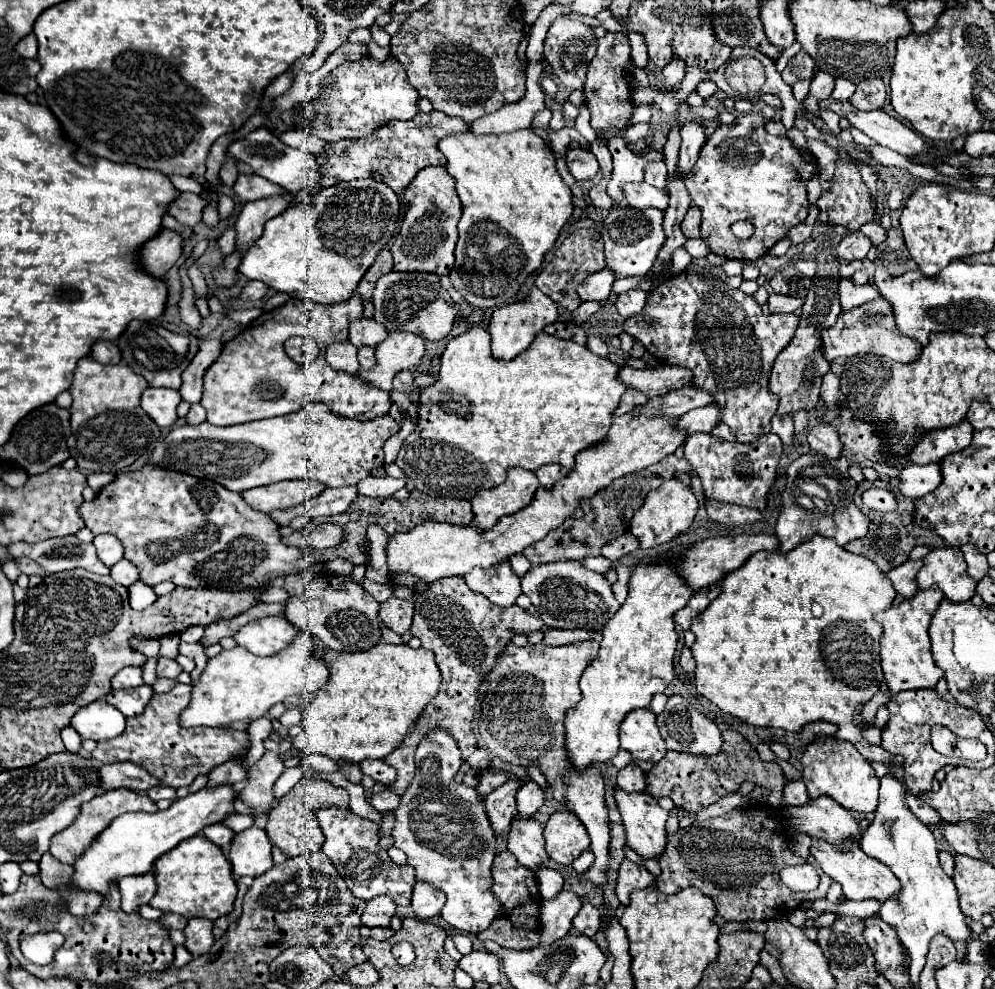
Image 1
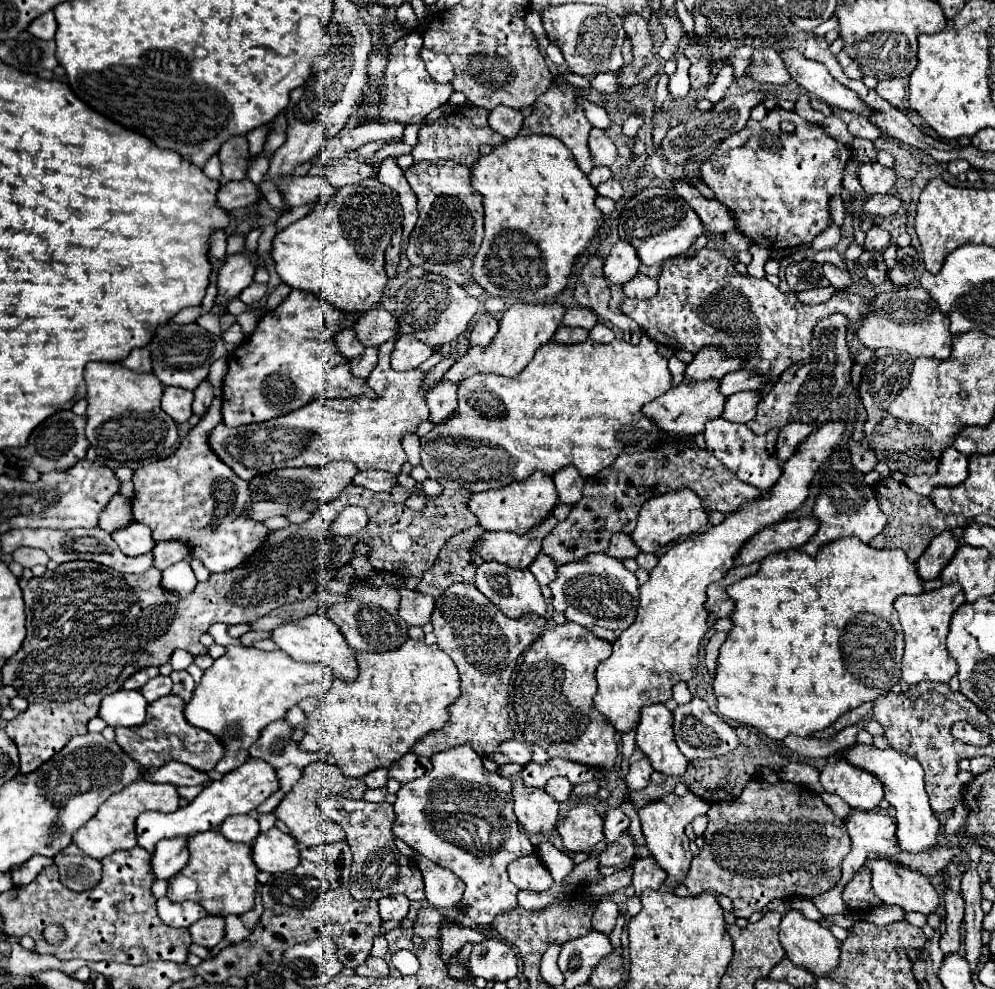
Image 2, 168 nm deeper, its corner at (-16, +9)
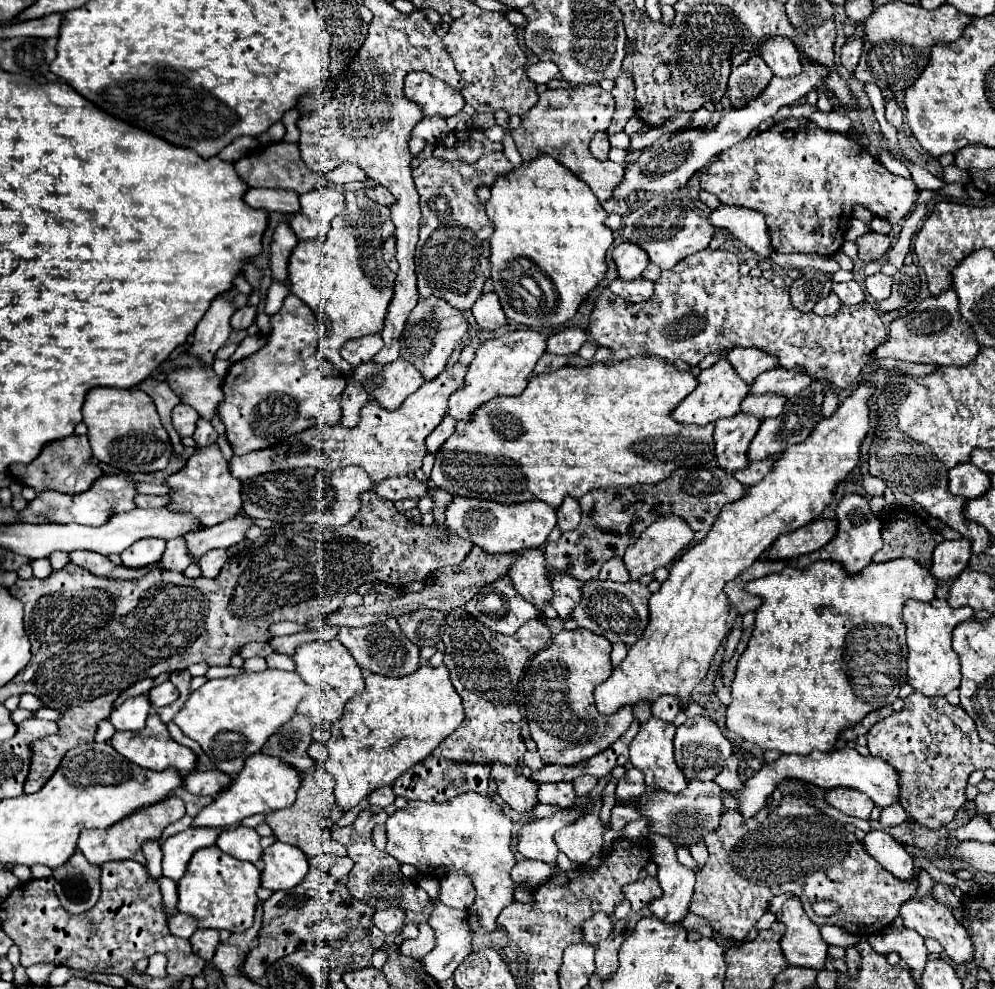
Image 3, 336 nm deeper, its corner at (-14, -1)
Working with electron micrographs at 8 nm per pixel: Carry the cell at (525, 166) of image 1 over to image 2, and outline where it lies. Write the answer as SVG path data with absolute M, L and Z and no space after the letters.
M518 134L492 146L490 154L478 156L470 170L472 188L484 196L484 240L472 262L472 280L480 284L488 296L498 296L510 304L542 304L546 298L556 296L566 286L576 256L588 246L602 224L602 212L594 206L598 192L588 176L580 172L572 152L554 136Z

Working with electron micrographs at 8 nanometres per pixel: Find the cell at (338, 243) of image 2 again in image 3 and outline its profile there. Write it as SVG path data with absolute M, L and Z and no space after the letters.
M364 190L346 192L346 208L332 220L326 242L302 240L290 256L290 292L314 312L320 310L318 318L326 320L326 334L320 338L318 352L344 373L353 368L340 354L342 344L360 336L380 334L384 328L396 274L382 260L382 242L392 234L390 208L374 204Z

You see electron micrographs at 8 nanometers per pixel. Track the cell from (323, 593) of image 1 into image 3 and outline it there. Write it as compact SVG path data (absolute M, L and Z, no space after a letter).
M394 618L386 620L386 622L378 622L372 626L364 626L364 628L348 628L342 626L338 640L350 650L352 658L356 660L356 664L368 672L374 674L382 674L382 676L392 676L392 678L402 678L412 674L414 670L418 670L420 666L420 648L414 646L398 628L398 622Z

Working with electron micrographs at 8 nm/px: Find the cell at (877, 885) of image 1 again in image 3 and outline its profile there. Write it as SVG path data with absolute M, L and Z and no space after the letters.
M924 896L920 900L912 898L912 900L908 900L908 902L902 904L900 916L902 916L906 928L916 930L922 938L934 938L934 940L938 940L954 964L970 964L970 960L974 958L972 936L962 926L962 922L956 920L956 916L952 914L952 910L948 906L944 906L940 902L934 902L930 896Z

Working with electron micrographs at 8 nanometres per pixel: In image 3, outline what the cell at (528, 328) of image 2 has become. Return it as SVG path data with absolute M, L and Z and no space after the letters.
M516 330L500 338L486 340L478 348L474 362L468 368L462 390L456 390L448 400L448 416L452 416L458 422L470 422L474 412L488 400L496 396L520 396L530 380L530 372L534 370L544 350L546 350L546 336L534 330Z

